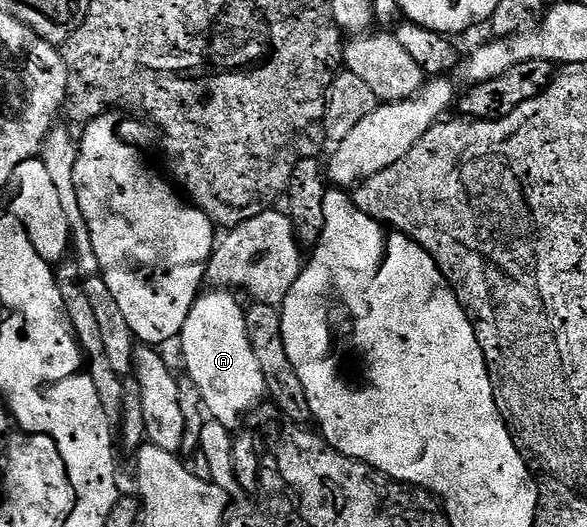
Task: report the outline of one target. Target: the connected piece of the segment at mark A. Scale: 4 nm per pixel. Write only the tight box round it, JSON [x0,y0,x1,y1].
[179,291,266,427]

